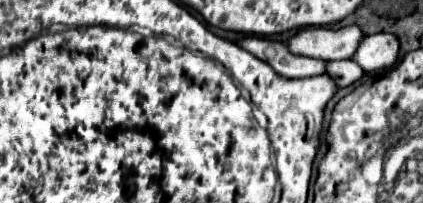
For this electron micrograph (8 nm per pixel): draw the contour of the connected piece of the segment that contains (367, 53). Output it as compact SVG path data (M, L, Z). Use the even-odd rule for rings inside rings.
M374 34L366 36L352 60L356 60L366 72L376 72L376 70L386 70L396 64L400 52L400 42L394 34Z

